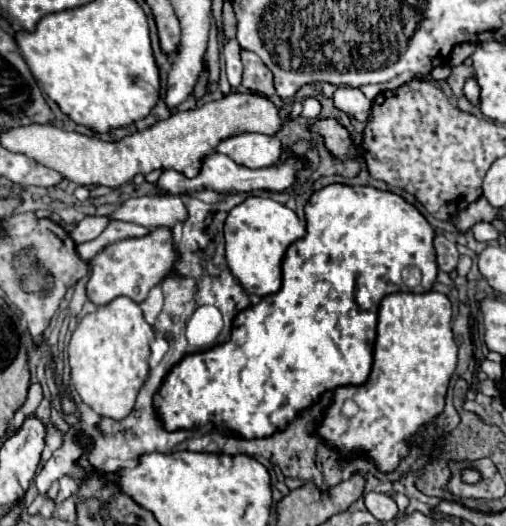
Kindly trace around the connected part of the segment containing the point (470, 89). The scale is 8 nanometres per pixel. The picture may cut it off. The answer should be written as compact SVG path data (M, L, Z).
M468 79L468 81L464 83L464 95L466 95L466 99L468 99L470 103L478 105L478 99L480 99L480 87L478 87L476 79Z

